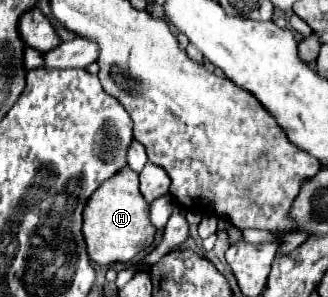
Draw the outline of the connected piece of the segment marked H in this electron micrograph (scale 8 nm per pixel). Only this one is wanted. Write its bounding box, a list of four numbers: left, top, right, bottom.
[82,166,156,264]

